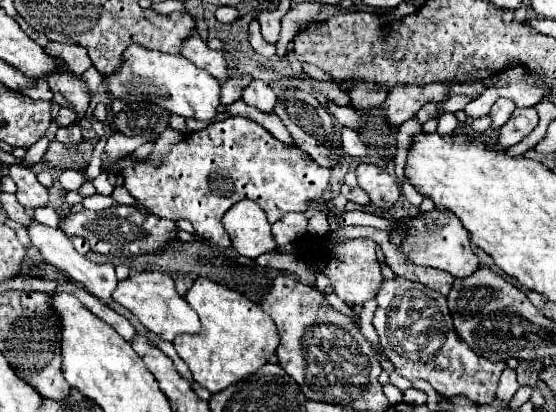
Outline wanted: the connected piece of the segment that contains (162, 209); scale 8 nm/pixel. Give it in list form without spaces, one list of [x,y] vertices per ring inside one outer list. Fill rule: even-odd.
[[[232,116],[192,132],[176,144],[162,164],[120,158],[110,162],[104,154],[108,172],[124,174],[126,190],[148,212],[168,220],[192,222],[198,236],[228,246],[228,234],[220,224],[224,212],[236,202],[250,198],[266,212],[270,224],[288,212],[304,212],[306,202],[320,198],[330,180],[330,168],[318,166],[306,152],[276,140],[268,130],[248,118]]]

